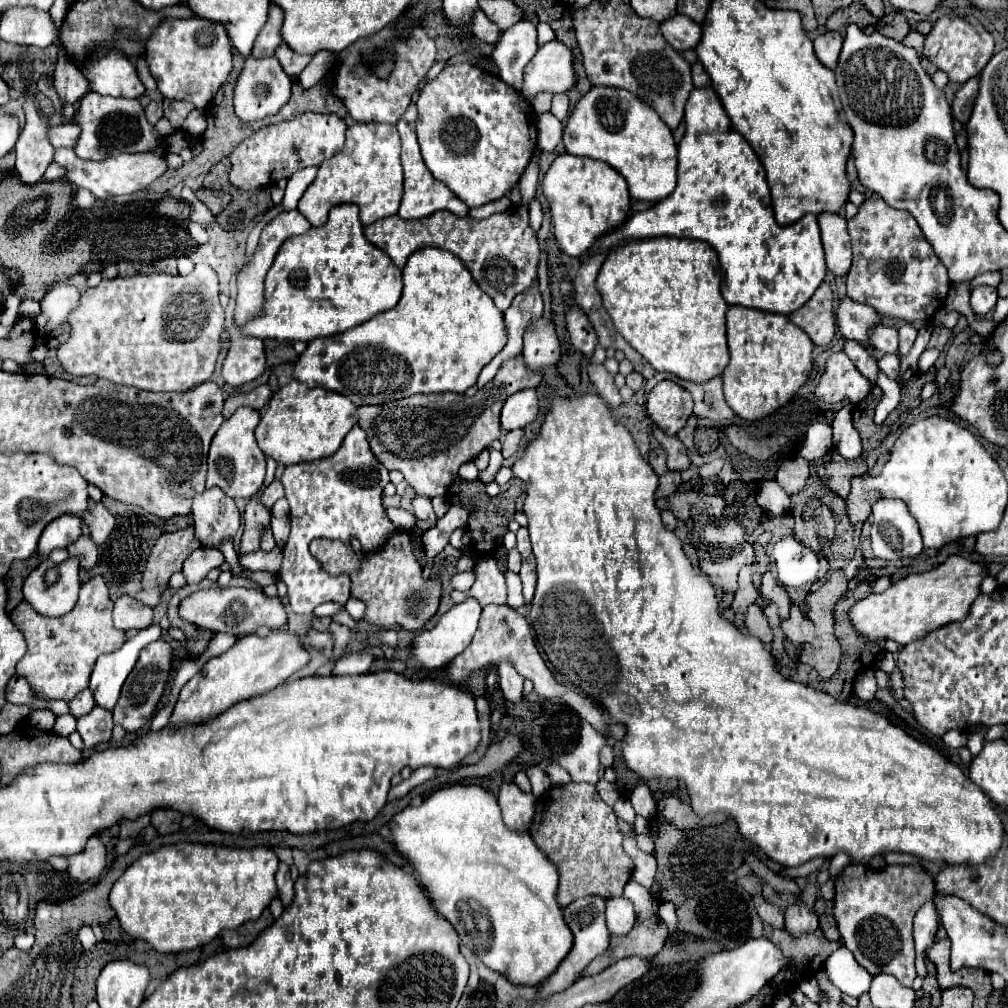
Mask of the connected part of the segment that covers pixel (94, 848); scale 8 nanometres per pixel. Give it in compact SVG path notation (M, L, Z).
M90 836L86 848L78 854L68 856L68 876L80 882L98 878L106 866L106 848L98 836Z

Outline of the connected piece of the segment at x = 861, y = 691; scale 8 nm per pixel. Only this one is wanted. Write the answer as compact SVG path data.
M866 670L866 672L860 672L854 680L854 692L858 698L862 700L872 700L874 698L874 692L876 692L876 678L874 678L874 672Z

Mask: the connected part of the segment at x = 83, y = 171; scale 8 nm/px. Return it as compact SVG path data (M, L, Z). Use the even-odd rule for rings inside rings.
M60 148L54 154L54 162L66 170L66 180L76 188L90 190L98 200L110 200L114 196L134 194L144 188L148 188L158 176L162 176L168 170L168 164L164 158L154 156L152 152L142 154L120 154L106 160L82 160L74 154L72 148Z

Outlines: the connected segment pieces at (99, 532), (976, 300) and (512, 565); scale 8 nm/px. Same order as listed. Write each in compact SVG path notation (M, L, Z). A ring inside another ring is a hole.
M90 500L88 506L90 506L90 508L88 508L88 514L84 514L82 520L90 526L90 536L92 536L92 540L94 540L96 544L102 544L102 542L110 536L110 532L112 532L112 528L114 528L114 516L104 508L102 502Z
M978 286L978 288L972 290L972 296L970 296L972 312L978 314L978 316L984 316L996 306L996 300L998 300L998 290L996 288L992 288L992 286Z
M516 548L508 550L507 554L507 570L514 573L519 573L522 565L522 556Z

